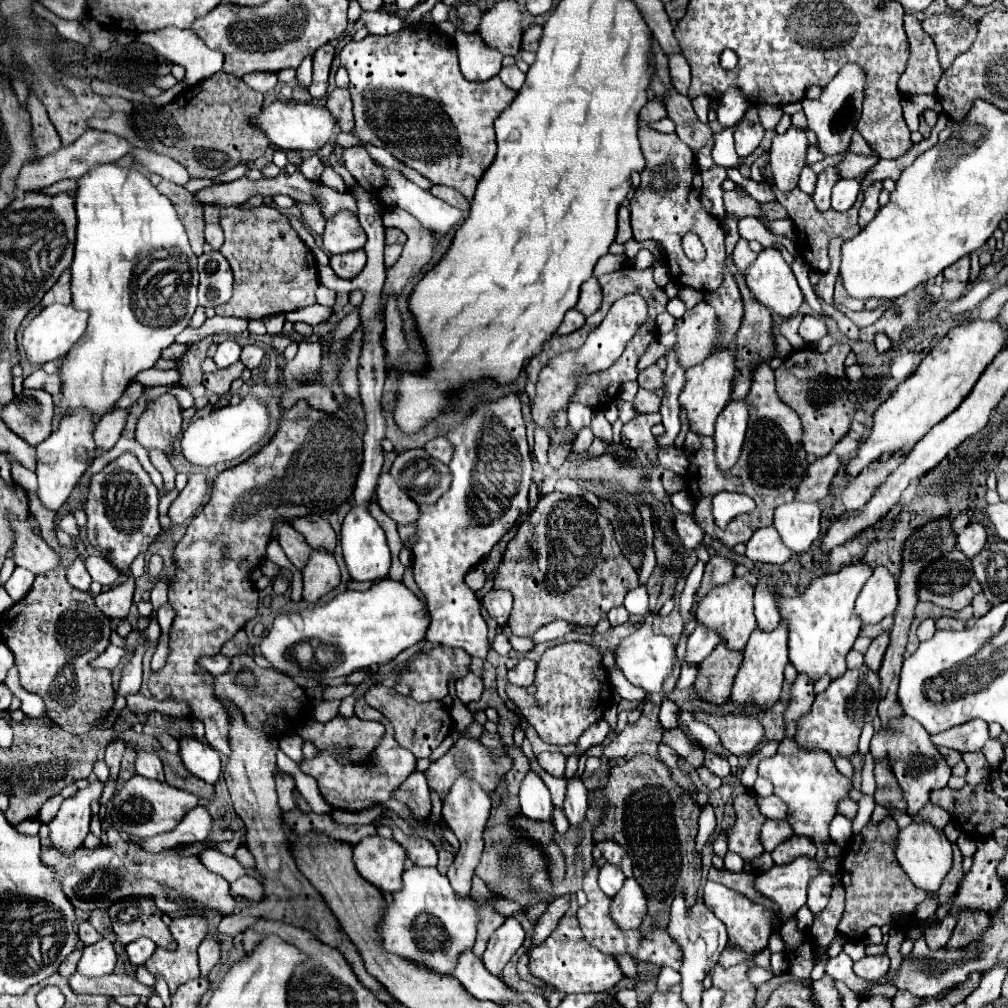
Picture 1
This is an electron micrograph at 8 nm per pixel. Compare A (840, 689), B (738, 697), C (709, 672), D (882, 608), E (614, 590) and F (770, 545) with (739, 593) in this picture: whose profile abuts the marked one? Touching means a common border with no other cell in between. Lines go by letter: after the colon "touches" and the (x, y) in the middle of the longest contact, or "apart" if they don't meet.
A: apart
B: touches (748, 638)
C: touches (731, 647)
D: apart
E: apart
F: apart

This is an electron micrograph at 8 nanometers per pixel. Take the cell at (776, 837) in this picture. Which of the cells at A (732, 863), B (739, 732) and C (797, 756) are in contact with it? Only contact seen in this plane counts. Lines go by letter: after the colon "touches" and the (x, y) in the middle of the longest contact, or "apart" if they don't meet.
A: apart
B: apart
C: touches (790, 825)

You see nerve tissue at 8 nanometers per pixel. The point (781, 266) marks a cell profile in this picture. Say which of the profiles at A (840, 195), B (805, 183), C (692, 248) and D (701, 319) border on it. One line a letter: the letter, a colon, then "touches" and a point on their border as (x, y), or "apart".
A: apart
B: apart
C: apart
D: apart

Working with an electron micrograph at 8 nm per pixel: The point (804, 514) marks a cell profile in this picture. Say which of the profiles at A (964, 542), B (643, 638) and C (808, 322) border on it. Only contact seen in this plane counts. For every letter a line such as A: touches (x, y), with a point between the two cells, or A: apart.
A: apart
B: apart
C: apart

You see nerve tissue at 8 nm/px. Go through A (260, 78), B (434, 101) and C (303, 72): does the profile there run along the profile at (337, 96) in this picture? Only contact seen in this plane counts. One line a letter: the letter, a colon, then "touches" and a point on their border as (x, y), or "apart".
A: apart
B: touches (352, 106)
C: apart

